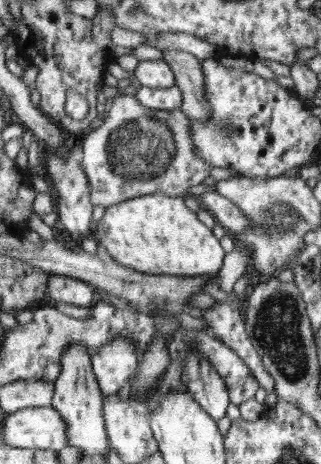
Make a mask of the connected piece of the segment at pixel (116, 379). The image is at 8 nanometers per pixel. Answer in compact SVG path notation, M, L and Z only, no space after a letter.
M117 336L92 353L92 370L104 397L119 394L139 368L137 344L131 338Z

